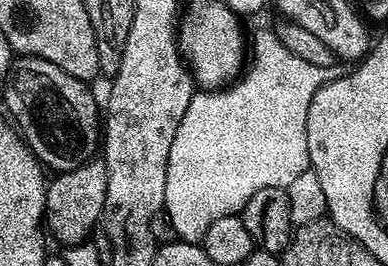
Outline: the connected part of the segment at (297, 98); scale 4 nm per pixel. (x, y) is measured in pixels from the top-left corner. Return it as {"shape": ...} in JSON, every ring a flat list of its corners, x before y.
{"shape":[[267,28,267,30,256,31,254,38,252,34,252,57,241,77,216,90,203,89,201,92,195,92,188,104,188,112,184,112,184,120,180,120,180,128,176,128,176,140,172,140,172,152,168,152,168,180,164,184,164,213,169,218,175,235,181,241,201,243,208,228,212,224,216,224,216,220,229,214,238,214,242,206,248,204,248,200,252,196,256,196,256,192,260,192,260,188,276,188,277,186,290,188,290,185,302,173,307,173,310,170,308,128,306,127,308,108,312,105,312,96,316,96,318,89,327,80,327,71,316,68,316,64,307,64,306,61,300,60,300,56,288,52,288,48,284,48,284,44,280,44,280,40,274,35,273,29]]}

